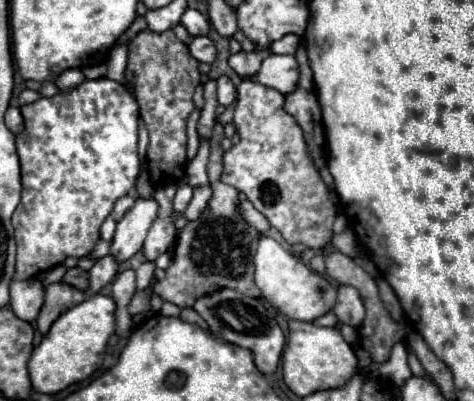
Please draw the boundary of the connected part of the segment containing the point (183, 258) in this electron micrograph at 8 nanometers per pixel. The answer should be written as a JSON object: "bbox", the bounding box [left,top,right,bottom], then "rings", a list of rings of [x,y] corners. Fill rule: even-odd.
{"bbox":[154,124,260,308],"rings":[[[216,124],[212,138],[210,138],[210,162],[208,162],[208,178],[210,178],[210,186],[214,194],[208,202],[208,208],[196,222],[186,224],[184,230],[178,234],[178,240],[174,246],[174,258],[172,258],[170,268],[166,270],[166,278],[154,284],[154,294],[158,294],[162,300],[176,304],[178,308],[188,308],[194,304],[198,296],[210,294],[218,288],[234,288],[238,292],[246,292],[246,296],[260,298],[260,292],[254,284],[256,248],[246,246],[248,242],[246,232],[244,232],[246,224],[240,228],[242,232],[238,232],[238,224],[242,224],[242,218],[238,214],[238,190],[220,180],[222,154],[224,154],[220,148],[222,138],[224,138],[222,126]]]}

